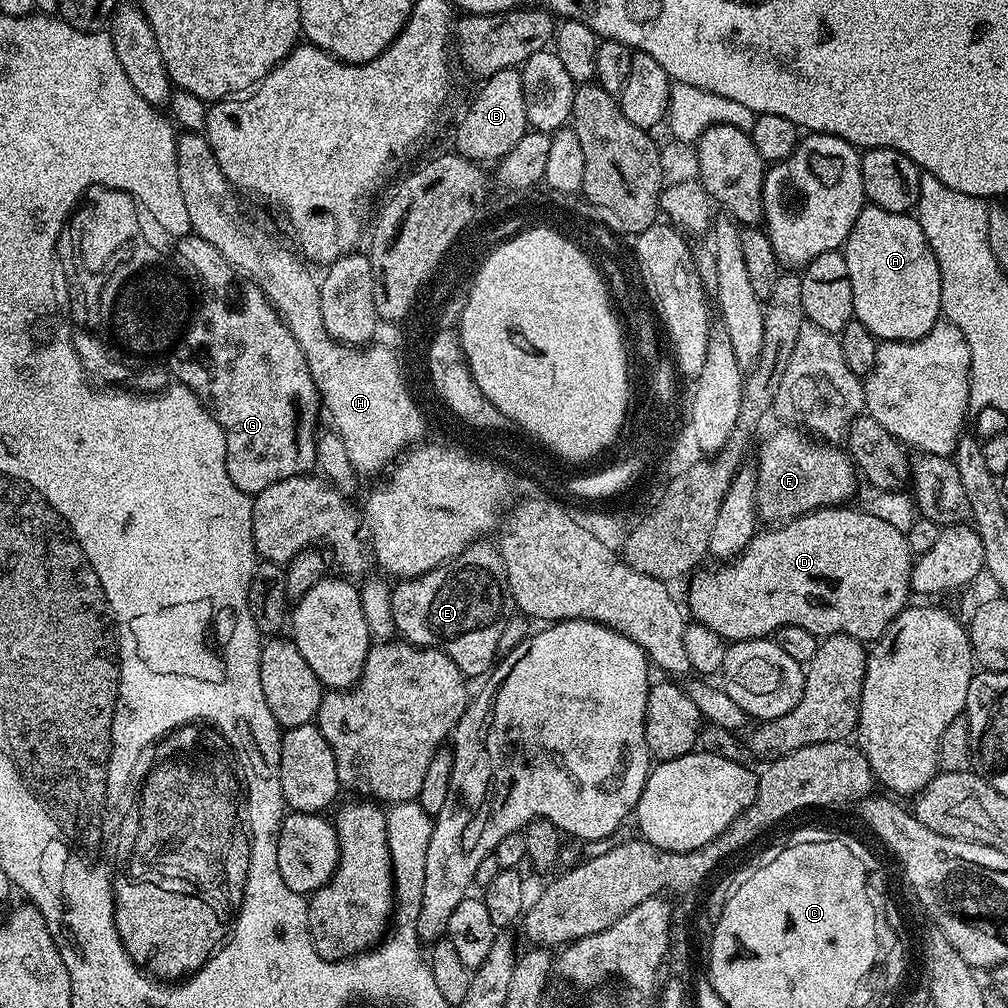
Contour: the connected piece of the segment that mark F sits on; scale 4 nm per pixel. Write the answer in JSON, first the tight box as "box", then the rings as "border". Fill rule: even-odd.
{"box":[754,426,858,522],"border":[[[780,426],[776,433],[760,448],[760,457],[754,463],[756,473],[756,510],[764,522],[783,522],[799,516],[802,512],[813,512],[815,508],[844,506],[856,492],[858,469],[847,451],[838,449],[828,442],[819,442],[807,431],[796,426]]]}

